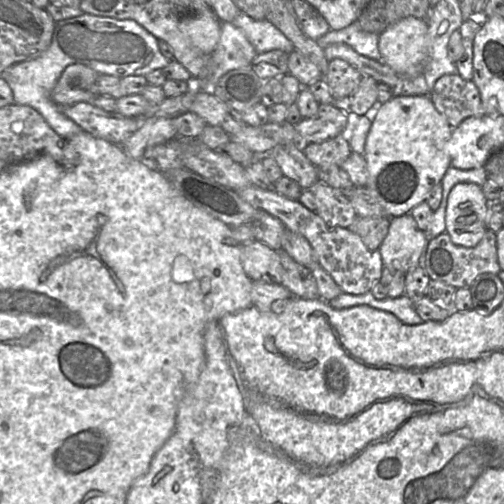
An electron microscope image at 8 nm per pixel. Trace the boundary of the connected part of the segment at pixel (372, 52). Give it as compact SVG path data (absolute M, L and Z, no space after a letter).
M357 20L343 29L329 30L316 39L316 42L322 48L334 43L346 43L358 53L383 62L378 45L379 35L363 30Z

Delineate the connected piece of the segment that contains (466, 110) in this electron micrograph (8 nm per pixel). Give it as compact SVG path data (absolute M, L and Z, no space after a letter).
M459 74L441 76L431 90L429 98L435 108L446 117L452 129L468 117L486 115L477 86L472 79L465 80Z

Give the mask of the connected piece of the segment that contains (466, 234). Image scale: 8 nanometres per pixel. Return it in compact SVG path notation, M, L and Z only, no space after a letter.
M456 184L447 201L446 233L457 246L475 247L487 231L487 200L481 186Z

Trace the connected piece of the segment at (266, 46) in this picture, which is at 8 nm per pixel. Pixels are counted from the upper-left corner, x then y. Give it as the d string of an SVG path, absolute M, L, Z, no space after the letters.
M244 12L232 21L247 37L258 53L279 49L286 53L294 50L293 43L269 20L255 20Z

